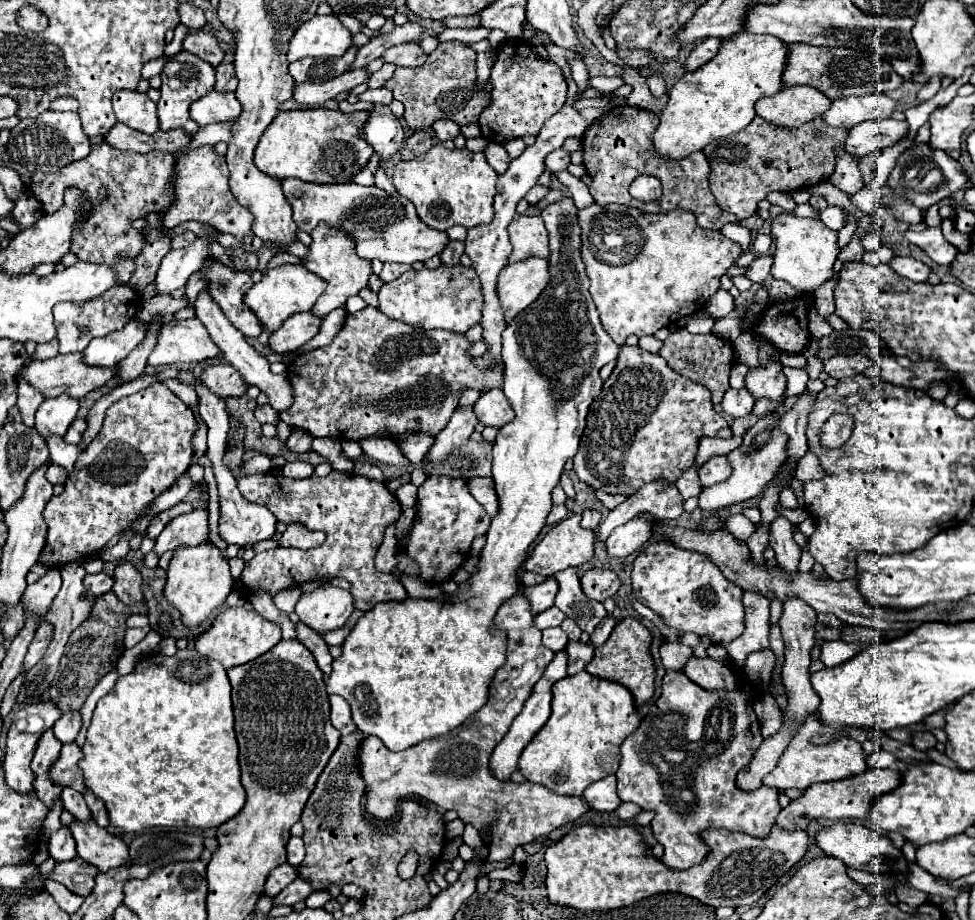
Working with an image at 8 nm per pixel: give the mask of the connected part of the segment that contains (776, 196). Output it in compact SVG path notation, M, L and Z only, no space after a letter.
M771 192L768 194L767 199L772 205L778 205L787 212L793 212L797 206L789 193Z

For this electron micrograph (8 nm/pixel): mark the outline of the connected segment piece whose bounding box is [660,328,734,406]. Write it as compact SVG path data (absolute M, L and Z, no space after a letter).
M686 328L684 330L676 330L674 332L676 338L672 338L672 344L666 344L660 350L660 356L666 358L668 366L678 372L684 378L690 378L692 382L698 382L702 386L706 386L712 392L712 402L714 406L720 406L722 396L726 394L726 390L730 388L728 384L728 376L730 376L730 368L732 368L732 360L734 360L734 350L732 344L724 338L718 338L714 334L690 334Z

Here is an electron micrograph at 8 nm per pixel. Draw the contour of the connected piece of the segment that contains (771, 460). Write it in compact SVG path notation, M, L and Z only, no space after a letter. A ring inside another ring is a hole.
M770 414L770 416L762 416L746 434L744 434L744 442L728 454L728 460L732 464L732 476L716 486L704 488L702 494L698 496L700 500L700 508L706 512L714 512L744 500L754 498L756 494L760 494L764 490L764 486L776 476L778 468L784 464L786 460L786 450L788 450L788 436L778 428L778 420L780 414Z

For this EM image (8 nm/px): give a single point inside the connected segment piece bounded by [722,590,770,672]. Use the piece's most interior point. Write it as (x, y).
(755, 636)

